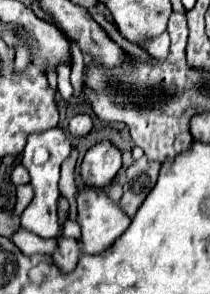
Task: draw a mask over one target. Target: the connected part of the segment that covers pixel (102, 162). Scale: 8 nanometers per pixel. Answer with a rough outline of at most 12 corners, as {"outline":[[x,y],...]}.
{"outline":[[110,142],[86,152],[80,176],[86,186],[112,184],[122,152]]}

